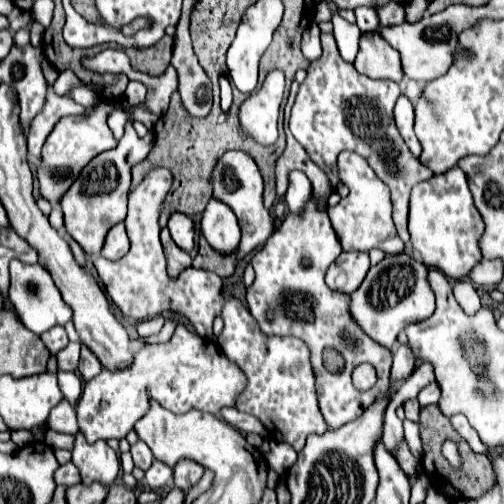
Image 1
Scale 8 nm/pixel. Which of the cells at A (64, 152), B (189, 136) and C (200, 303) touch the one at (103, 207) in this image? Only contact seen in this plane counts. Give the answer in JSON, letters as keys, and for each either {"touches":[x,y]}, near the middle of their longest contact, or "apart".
{"A":{"touches":[85,166]},"B":{"touches":[142,160]},"C":{"touches":[127,205]}}

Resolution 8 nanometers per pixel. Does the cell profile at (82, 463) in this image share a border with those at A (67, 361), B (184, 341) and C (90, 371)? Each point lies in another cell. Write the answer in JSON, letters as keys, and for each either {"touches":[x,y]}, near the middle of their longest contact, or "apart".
{"A":"apart","B":{"touches":[90,442]},"C":"apart"}

